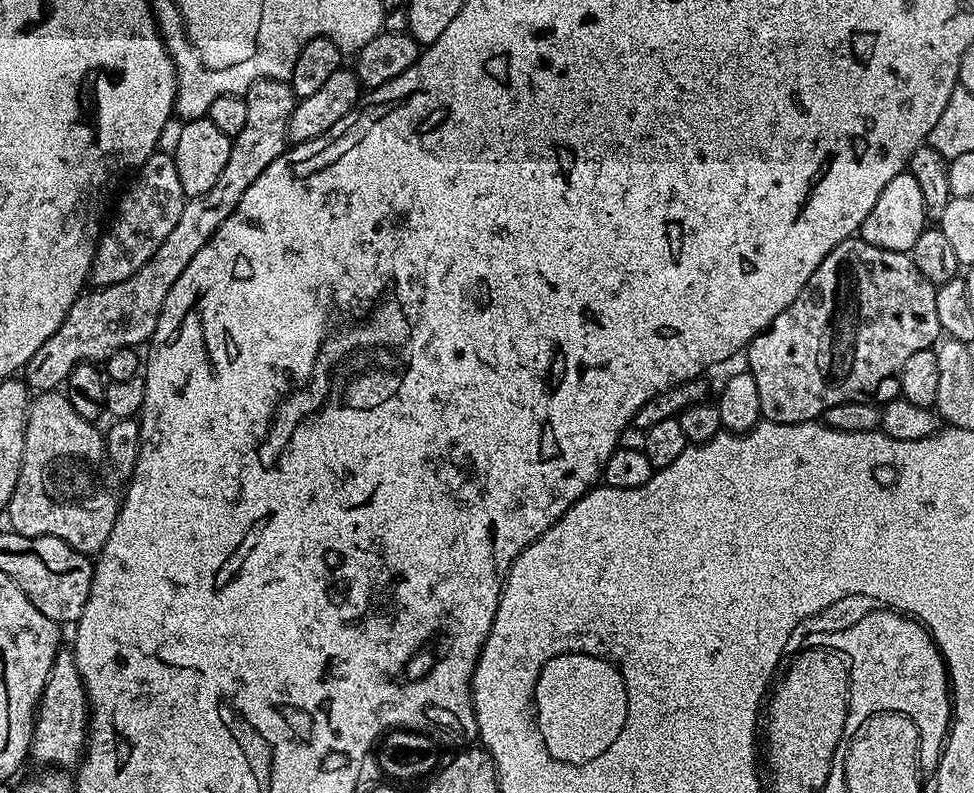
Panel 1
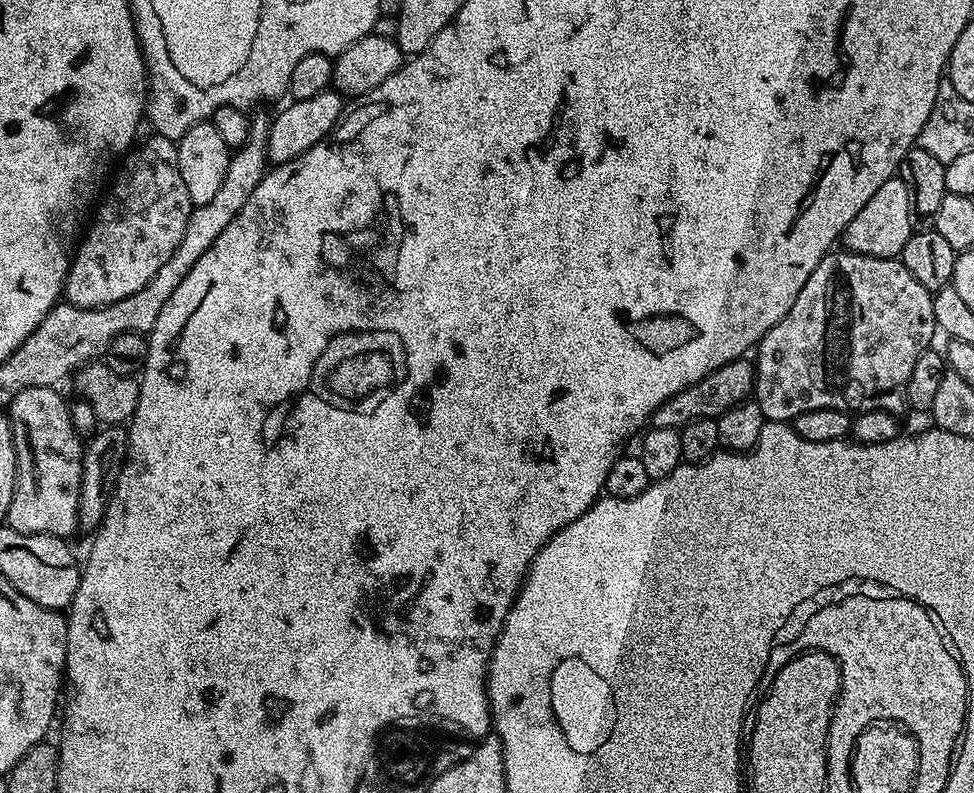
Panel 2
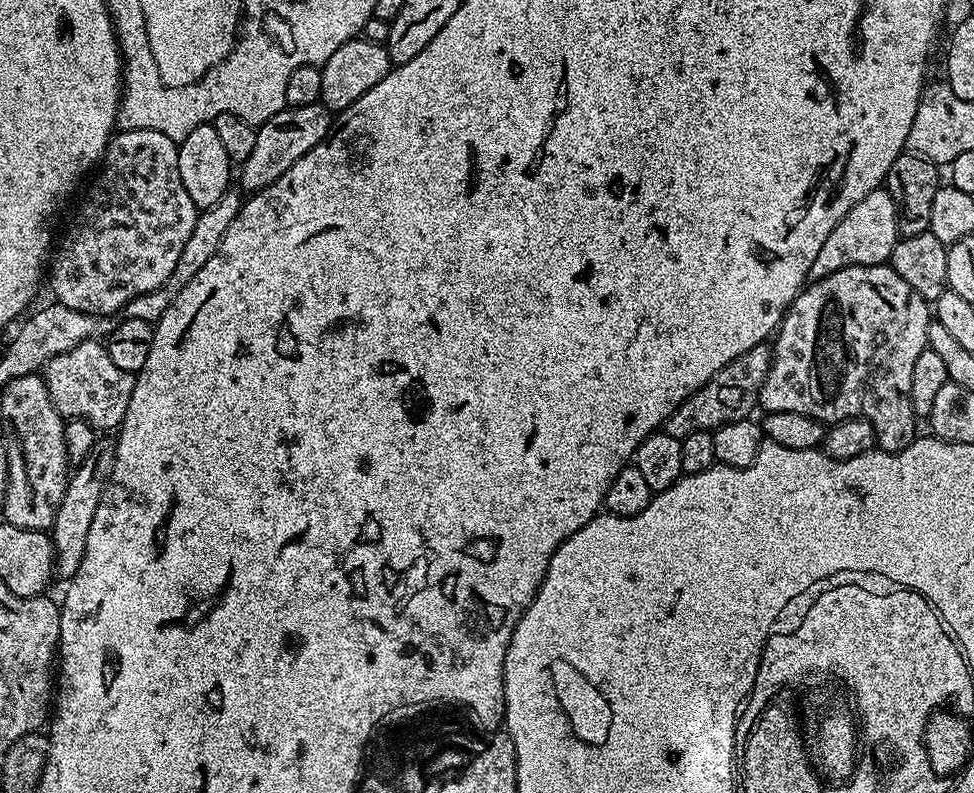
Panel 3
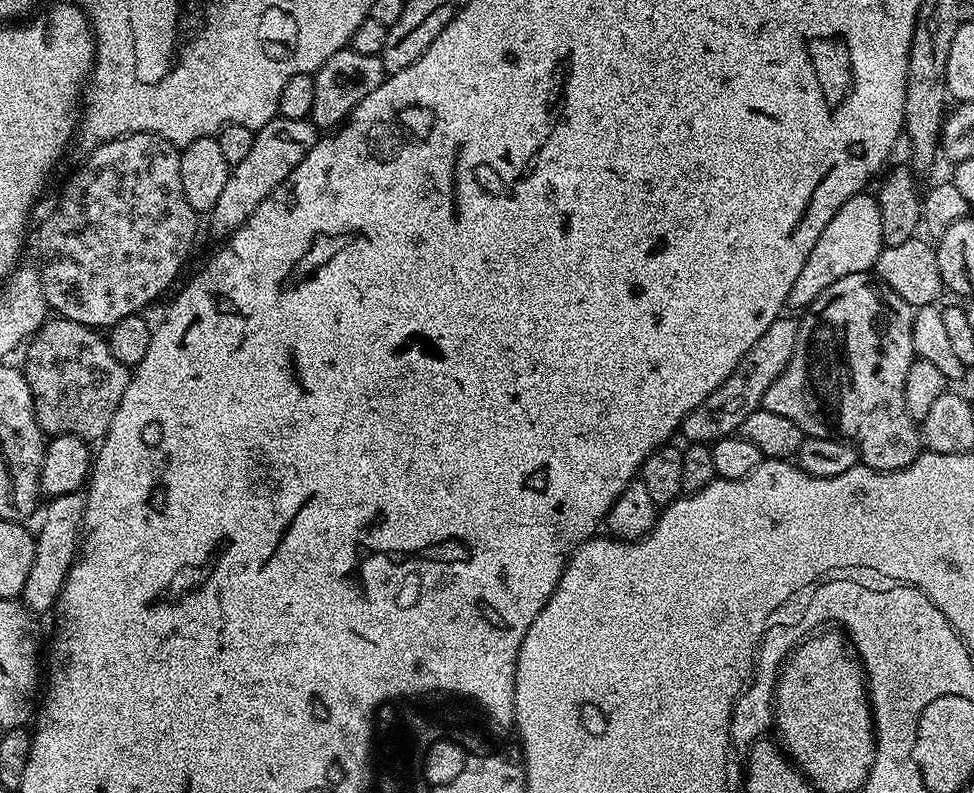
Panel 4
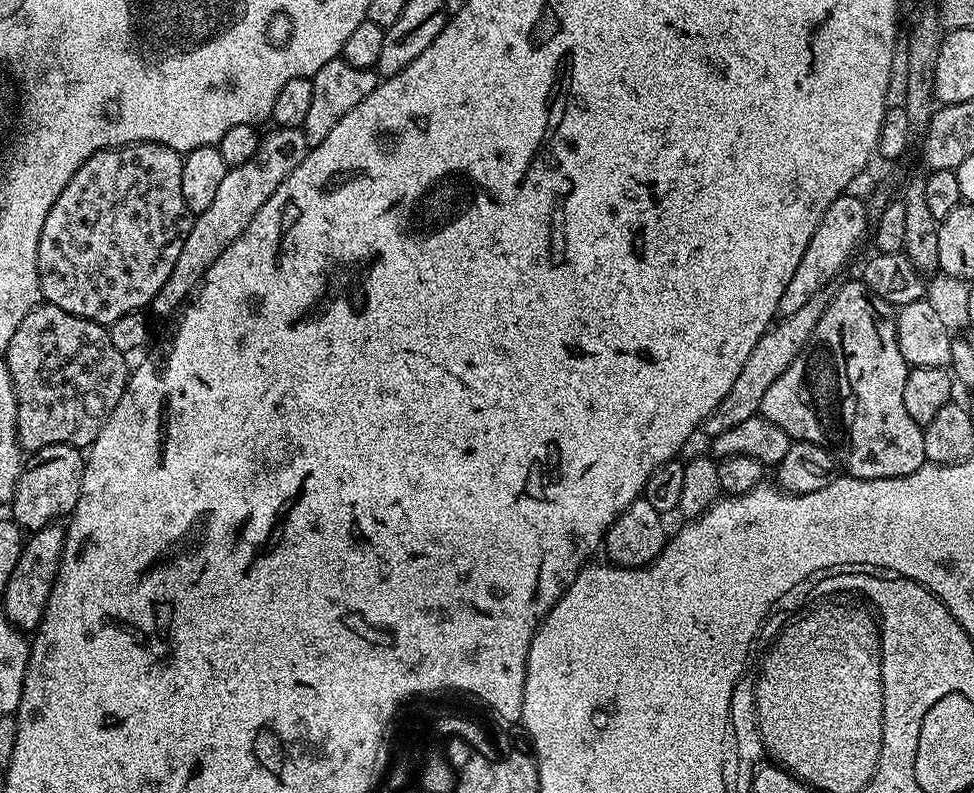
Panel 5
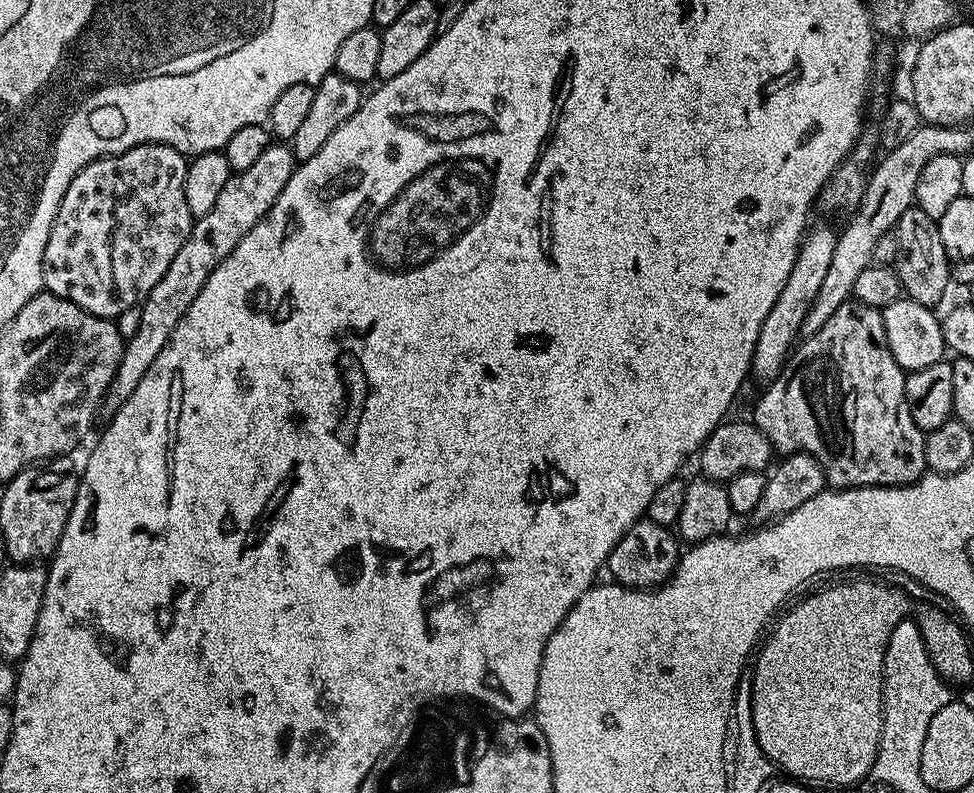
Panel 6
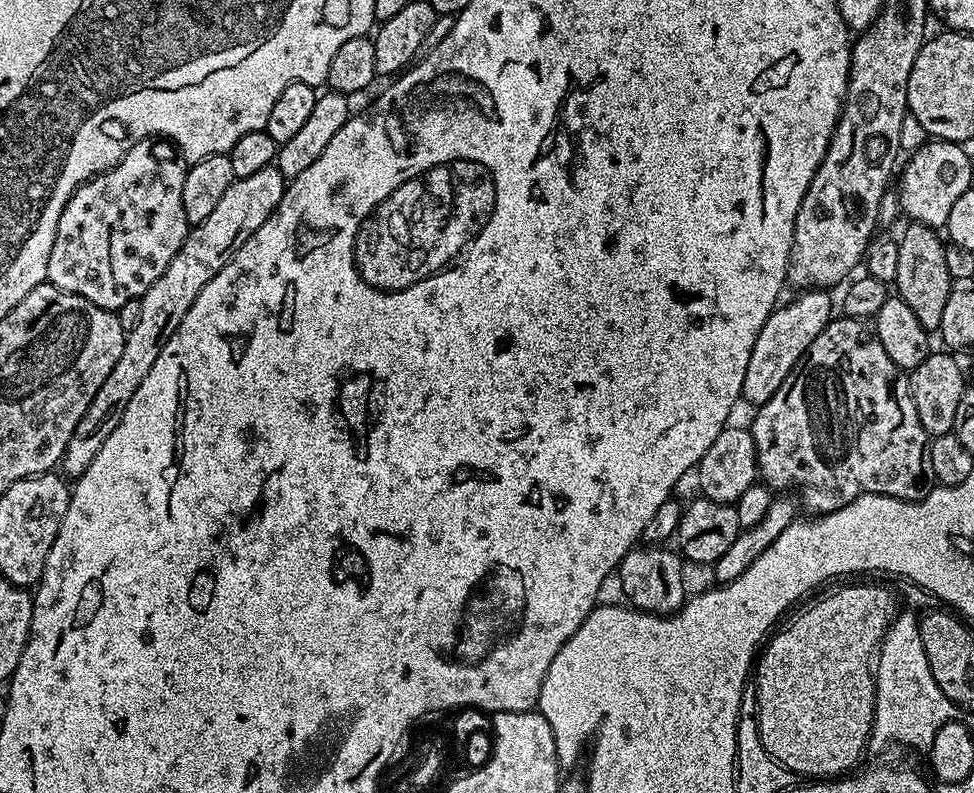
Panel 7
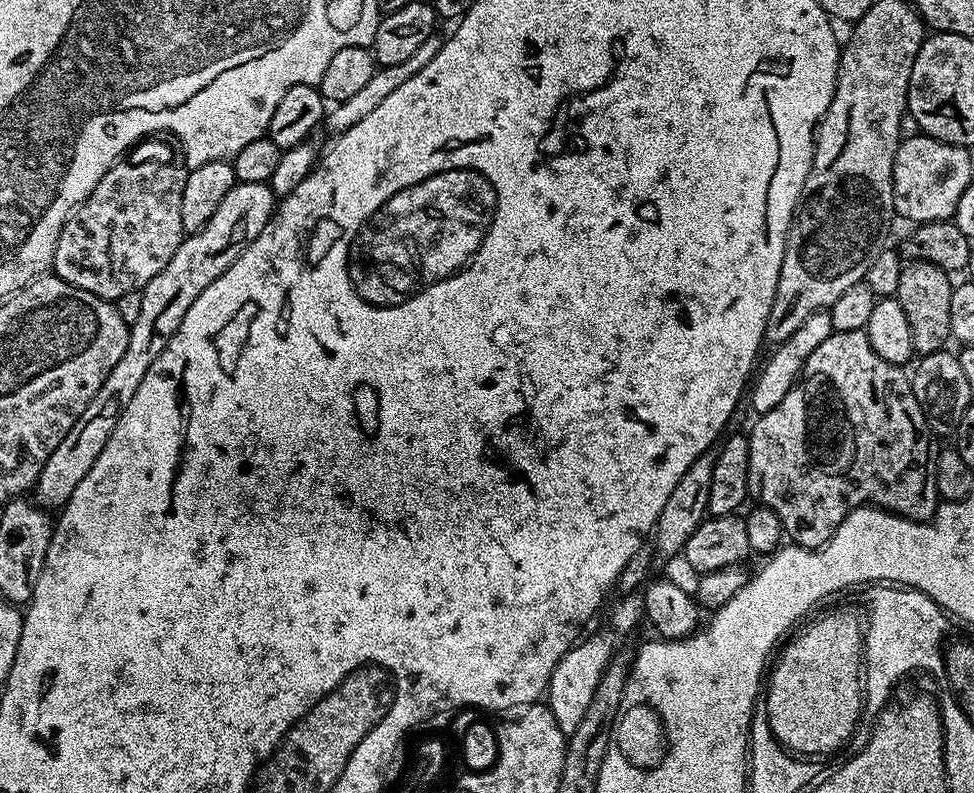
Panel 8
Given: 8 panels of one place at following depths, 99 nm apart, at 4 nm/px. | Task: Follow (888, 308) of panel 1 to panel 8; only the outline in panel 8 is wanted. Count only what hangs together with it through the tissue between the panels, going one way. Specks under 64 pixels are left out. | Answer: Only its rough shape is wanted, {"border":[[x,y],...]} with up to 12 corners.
{"border":[[833,332],[747,433],[793,545],[938,507],[909,373]]}

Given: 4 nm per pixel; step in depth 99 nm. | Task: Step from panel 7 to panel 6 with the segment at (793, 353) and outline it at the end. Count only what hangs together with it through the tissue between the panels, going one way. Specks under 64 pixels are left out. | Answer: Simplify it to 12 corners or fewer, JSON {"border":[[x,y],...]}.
{"border":[[837,229],[801,240],[754,346],[753,377],[775,380],[830,270]]}

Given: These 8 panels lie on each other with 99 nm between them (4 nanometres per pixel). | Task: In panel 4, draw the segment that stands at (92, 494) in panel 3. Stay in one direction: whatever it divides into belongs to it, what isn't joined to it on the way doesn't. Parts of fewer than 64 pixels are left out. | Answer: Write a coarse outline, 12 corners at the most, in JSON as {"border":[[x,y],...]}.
{"border":[[53,496],[22,603],[51,613],[80,546],[86,496]]}

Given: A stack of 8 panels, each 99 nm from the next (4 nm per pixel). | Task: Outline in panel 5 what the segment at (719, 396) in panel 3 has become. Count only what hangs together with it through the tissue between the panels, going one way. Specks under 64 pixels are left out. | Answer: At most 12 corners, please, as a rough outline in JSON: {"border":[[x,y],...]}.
{"border":[[816,293],[754,346],[704,421],[718,436],[759,413],[802,354],[829,299]]}

